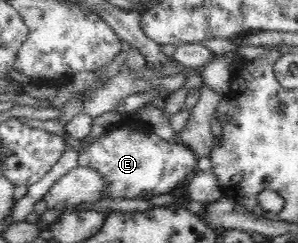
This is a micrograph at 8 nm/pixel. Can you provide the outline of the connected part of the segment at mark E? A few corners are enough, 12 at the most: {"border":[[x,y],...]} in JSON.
{"border":[[135,117],[81,148],[105,199],[173,193],[197,167],[187,146]]}

